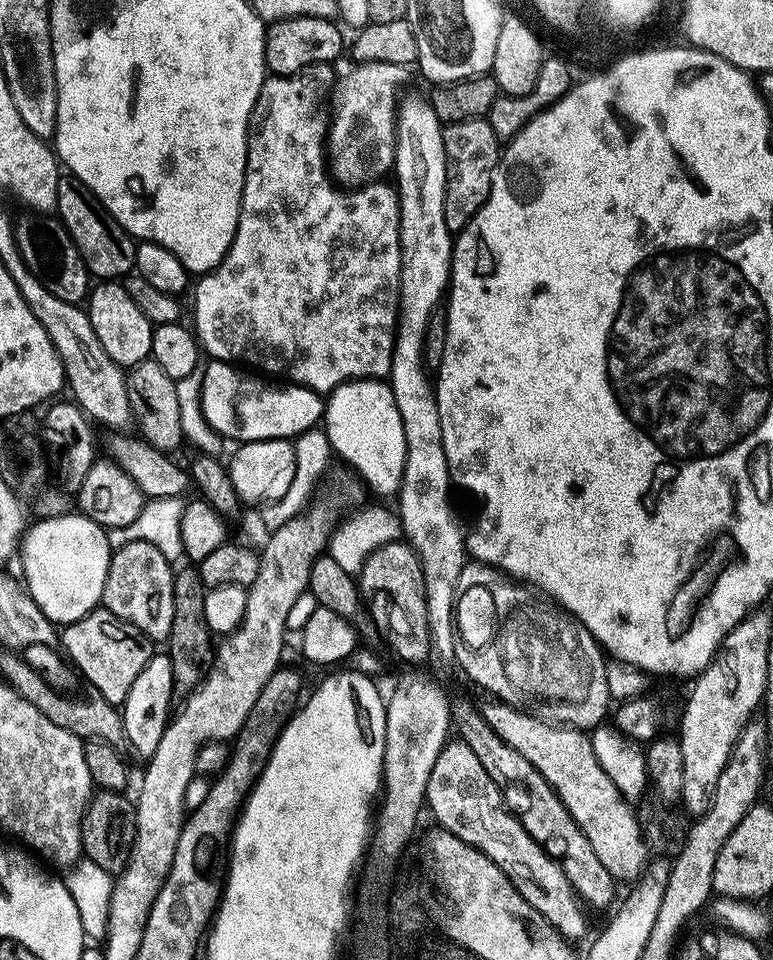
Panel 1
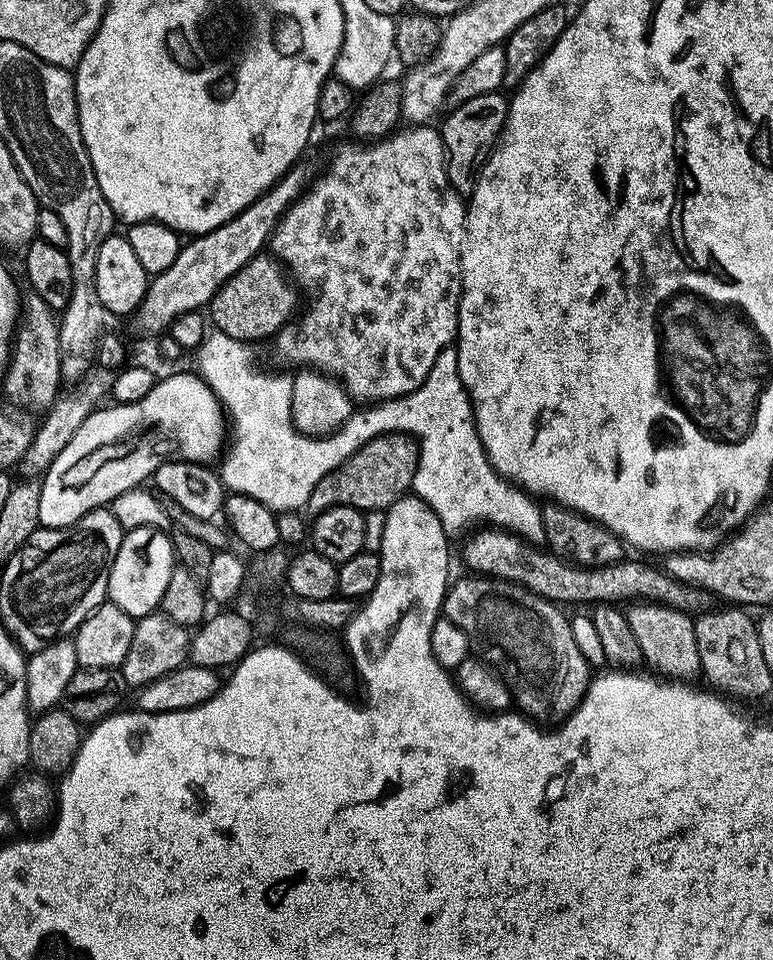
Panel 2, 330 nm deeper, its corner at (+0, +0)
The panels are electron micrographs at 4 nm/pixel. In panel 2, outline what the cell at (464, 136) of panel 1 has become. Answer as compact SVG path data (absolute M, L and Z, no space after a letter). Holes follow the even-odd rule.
M500 92L482 94L470 102L456 106L442 127L444 149L448 155L448 177L454 190L462 197L470 198L476 192L484 167L491 160L504 128L508 124L509 97Z

